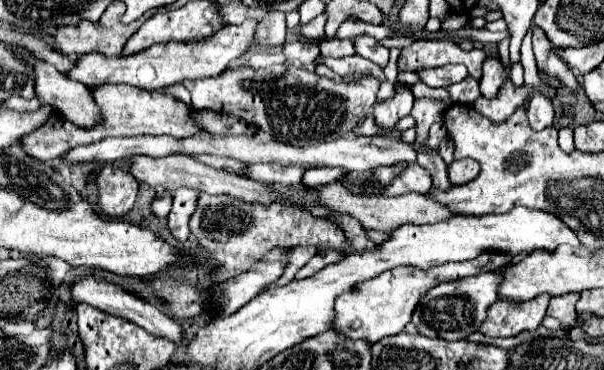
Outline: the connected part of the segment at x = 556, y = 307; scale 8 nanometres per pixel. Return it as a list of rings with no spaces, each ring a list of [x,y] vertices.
[[[562,294],[562,296],[552,296],[550,306],[548,306],[548,316],[554,316],[562,322],[562,326],[574,326],[576,324],[576,310],[574,304],[578,302],[580,294]]]

